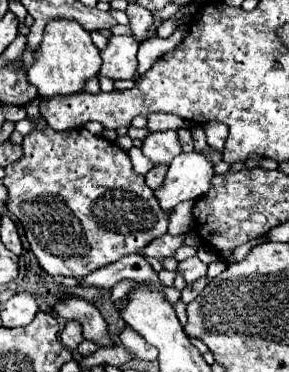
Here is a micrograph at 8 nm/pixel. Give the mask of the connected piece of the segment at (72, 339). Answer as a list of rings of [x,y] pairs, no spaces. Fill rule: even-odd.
[[[69,321],[59,337],[61,337],[61,343],[71,351],[75,351],[79,347],[79,343],[85,339],[81,333],[81,325],[77,321]]]

